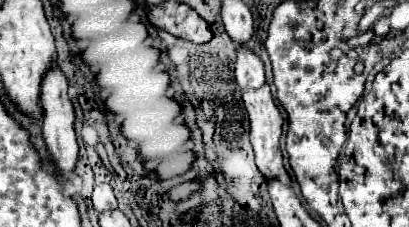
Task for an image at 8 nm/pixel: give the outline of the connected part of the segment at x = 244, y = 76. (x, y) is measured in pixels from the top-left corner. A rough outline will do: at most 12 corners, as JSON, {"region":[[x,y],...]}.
{"region":[[246,45],[236,49],[240,89],[262,87],[264,61]]}

